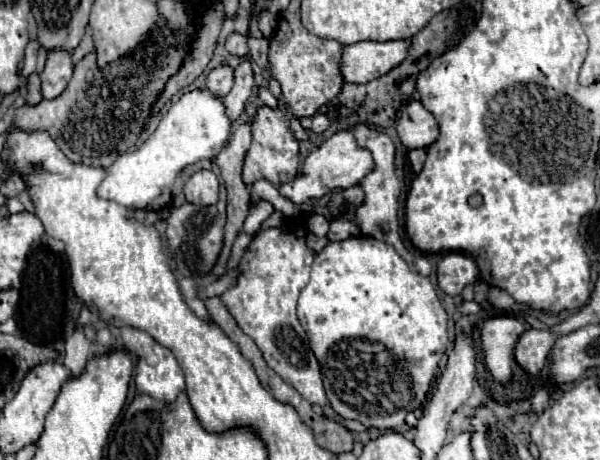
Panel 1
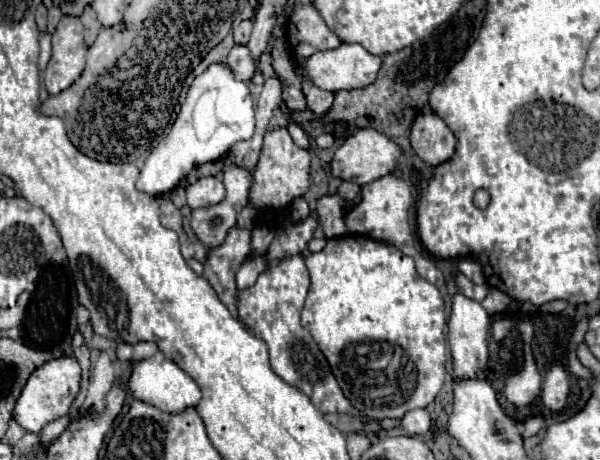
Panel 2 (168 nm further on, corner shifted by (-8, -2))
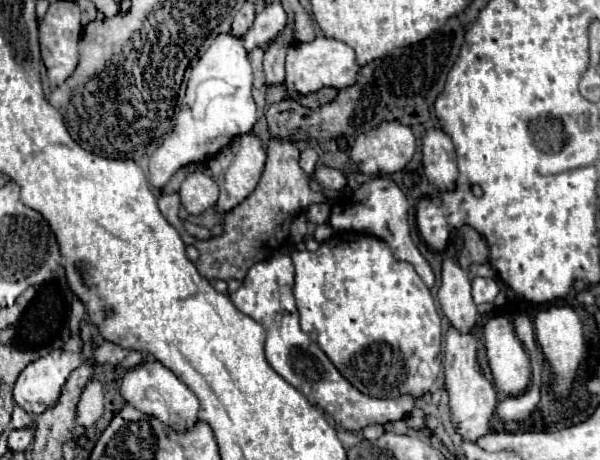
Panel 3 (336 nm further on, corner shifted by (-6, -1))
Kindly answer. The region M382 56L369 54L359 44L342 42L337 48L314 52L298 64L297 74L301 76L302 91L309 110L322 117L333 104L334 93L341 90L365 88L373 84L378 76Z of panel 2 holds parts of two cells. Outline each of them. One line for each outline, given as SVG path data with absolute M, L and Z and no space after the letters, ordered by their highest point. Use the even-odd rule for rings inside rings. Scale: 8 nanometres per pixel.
M342 42L337 48L314 52L301 61L298 68L301 69L303 76L317 88L337 93L341 90L361 89L373 84L378 76L381 62L382 56L369 54L363 46L357 43L346 44L346 42Z
M297 68L296 71L301 76L302 91L309 110L312 110L318 117L322 117L332 106L334 93L317 88L309 79L303 76L301 69Z

